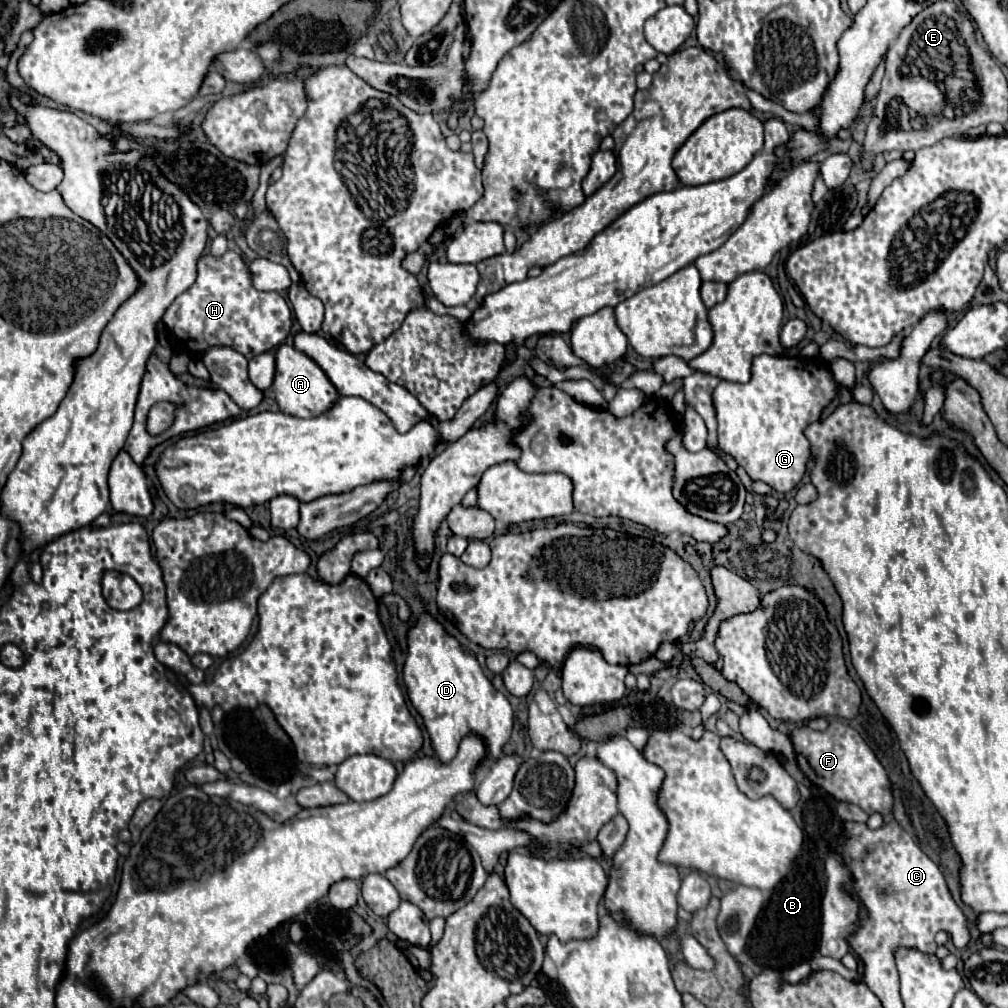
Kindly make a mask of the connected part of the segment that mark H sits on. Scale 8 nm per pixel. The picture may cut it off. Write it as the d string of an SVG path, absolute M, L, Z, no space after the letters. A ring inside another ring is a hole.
M227 251L221 259L215 259L213 255L203 255L199 259L197 269L199 273L195 283L185 293L181 293L163 315L163 323L167 331L177 341L175 349L183 349L191 357L199 357L213 345L229 345L241 355L245 355L247 359L253 359L255 355L273 351L277 345L281 345L287 339L287 335L291 333L291 311L287 301L275 291L271 293L257 291L249 281L247 263L241 259L241 255L237 255L235 251Z

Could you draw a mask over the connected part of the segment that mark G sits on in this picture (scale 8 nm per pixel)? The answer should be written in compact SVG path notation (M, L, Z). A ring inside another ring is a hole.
M759 355L753 359L749 383L721 381L713 391L713 403L719 421L719 445L729 453L755 481L765 481L779 493L787 493L799 485L811 459L811 443L805 437L805 427L819 421L823 409L839 395L833 371L821 359L803 357L773 357Z

